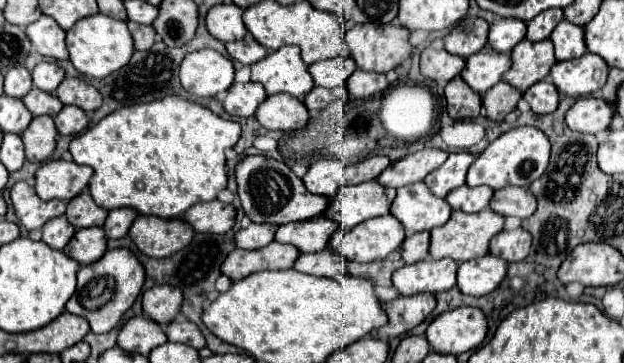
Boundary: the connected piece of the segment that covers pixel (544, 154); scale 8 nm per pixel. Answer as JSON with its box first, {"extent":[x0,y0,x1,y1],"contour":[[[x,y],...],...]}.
{"extent":[466,125,550,191],"contour":[[[520,125],[520,127],[514,127],[506,133],[502,133],[496,141],[492,141],[478,155],[478,159],[468,169],[466,183],[470,187],[488,185],[494,191],[502,189],[506,185],[524,185],[524,187],[528,187],[532,181],[536,181],[542,175],[542,171],[546,171],[548,159],[550,159],[550,139],[538,127]]]}

